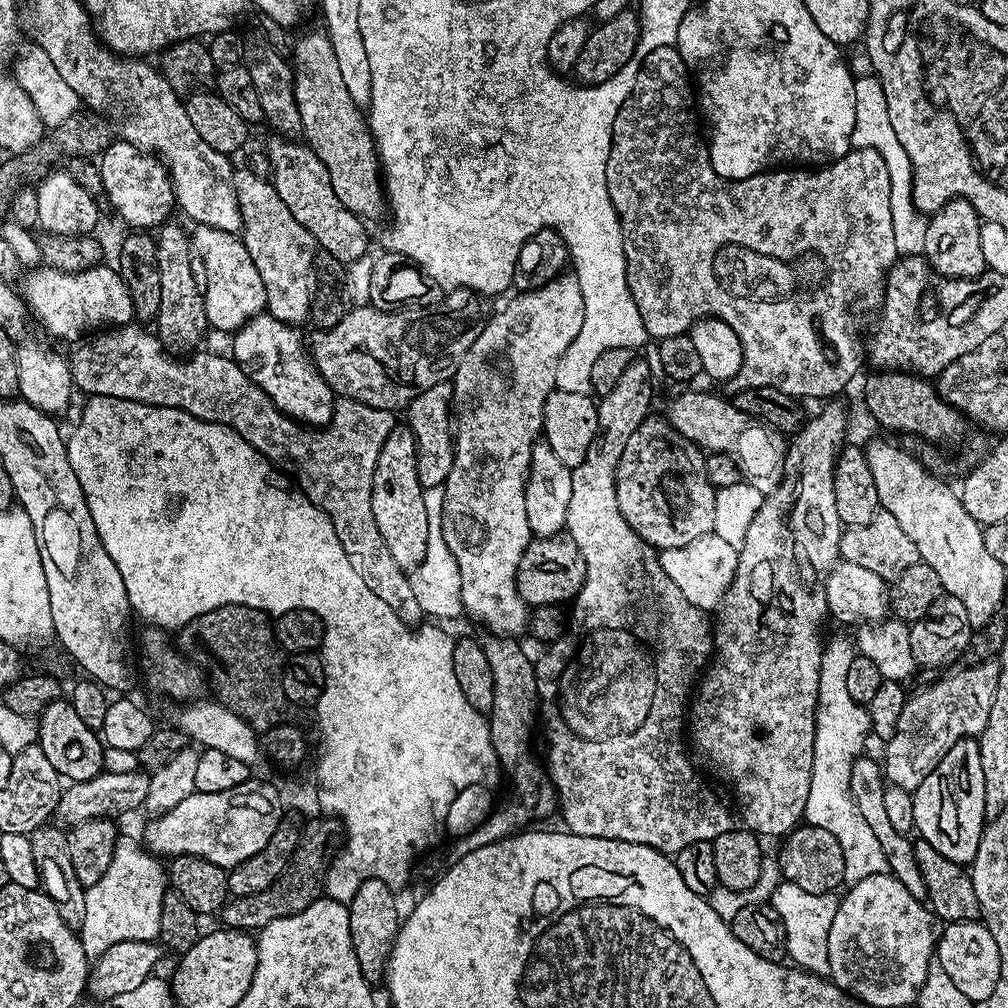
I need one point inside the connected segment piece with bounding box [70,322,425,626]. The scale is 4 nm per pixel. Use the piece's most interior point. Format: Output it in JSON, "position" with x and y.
{"position":[334,466]}

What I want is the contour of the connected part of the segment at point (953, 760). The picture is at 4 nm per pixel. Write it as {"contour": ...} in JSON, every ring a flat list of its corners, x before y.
{"contour":[[965,738,954,742,950,750,940,758,940,761,922,778,922,782,912,792,914,808,915,831,919,839,930,842,938,854,943,854,945,858,950,858,950,862,971,865,978,850,978,842,984,833,986,823,986,782,982,774,982,758,980,757,980,746,975,739]]}

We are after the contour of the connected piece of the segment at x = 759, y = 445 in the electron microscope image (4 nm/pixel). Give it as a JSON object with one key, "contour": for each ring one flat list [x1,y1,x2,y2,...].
{"contour":[[684,392,668,404,667,423,695,447,705,453,726,452,740,468,742,480,755,490,773,492,784,476,786,440,774,428,736,408,712,392]]}

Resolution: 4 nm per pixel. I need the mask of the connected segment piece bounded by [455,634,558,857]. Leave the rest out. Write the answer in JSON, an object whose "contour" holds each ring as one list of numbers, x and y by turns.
{"contour":[[485,635,482,643,486,662,490,662,490,670,494,670,494,706,490,715,487,717,488,729,492,745,496,751,496,758,502,772,508,775,508,784,512,789,504,796,504,801,497,803,492,809,492,813,470,834,459,837,455,841,457,857,470,854,482,846,492,844,495,840,503,840,505,836,511,836,527,829,535,820,544,820,548,815,555,813,558,808,558,797,556,789,552,787,551,780,548,779,548,773,545,765,540,764,532,757,532,723,538,720,538,701,536,698,536,670,533,661,528,661,528,656,519,648,515,639,506,636]]}

